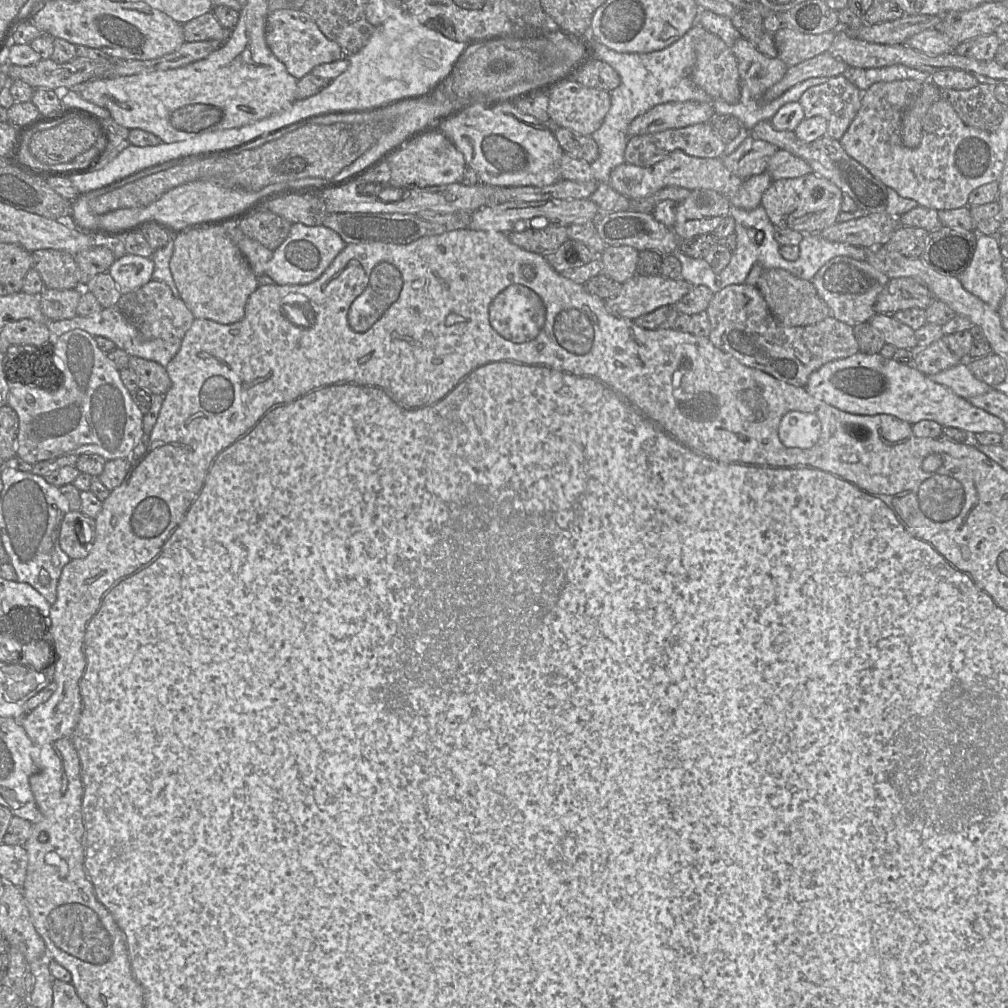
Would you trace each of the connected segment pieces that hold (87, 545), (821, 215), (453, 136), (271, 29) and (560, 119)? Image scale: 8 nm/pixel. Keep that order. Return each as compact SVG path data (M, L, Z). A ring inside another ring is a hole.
M70 511L64 516L59 534L59 544L71 559L87 556L95 539L95 519L80 511Z
M813 172L798 178L772 180L761 198L769 220L776 229L791 229L803 234L820 233L837 222L843 199L842 191L829 180Z
M474 104L453 116L435 123L437 131L443 133L464 155L466 165L474 169L481 183L501 187L545 187L560 181L560 165L565 152L555 135L547 126L531 115L521 113L516 106L483 106Z
M285 8L270 12L266 22L265 39L271 52L297 80L311 73L316 66L345 57L340 46L329 40L308 14L297 9Z
M562 81L549 94L548 114L550 121L582 136L592 136L603 124L611 107L610 92L589 88L577 81Z

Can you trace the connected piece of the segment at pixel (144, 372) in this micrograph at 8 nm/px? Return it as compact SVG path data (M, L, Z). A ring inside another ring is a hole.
M130 356L129 368L134 371L138 379L138 386L150 394L164 396L171 387L171 379L167 369L159 363Z

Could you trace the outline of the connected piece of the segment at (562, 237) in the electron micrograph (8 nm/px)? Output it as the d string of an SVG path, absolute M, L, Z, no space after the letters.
M553 222L544 229L534 230L530 228L523 232L512 231L508 236L513 244L543 256L556 251L569 239L568 227Z

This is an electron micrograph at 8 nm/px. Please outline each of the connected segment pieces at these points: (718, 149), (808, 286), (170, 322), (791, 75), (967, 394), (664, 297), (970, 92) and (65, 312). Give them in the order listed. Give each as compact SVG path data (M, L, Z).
M710 122L700 123L679 129L668 129L654 134L630 137L625 149L625 162L638 167L651 167L663 161L675 150L697 158L720 158L726 143L723 142L712 128Z
M781 268L764 269L756 283L777 321L785 326L807 326L831 316L829 306L817 293L811 281L801 279Z
M150 280L145 285L122 294L117 307L135 325L145 340L182 340L195 320L184 301L175 297L163 281Z
M824 52L811 59L788 68L784 77L770 87L762 96L761 102L771 102L796 84L814 77L836 77L843 75L849 66L841 59Z
M968 360L961 361L959 364L939 373L929 375L929 378L950 388L957 395L967 400L985 394L992 389L988 384L973 375L968 367Z
M636 274L622 284L616 297L605 300L605 307L615 317L634 320L662 306L674 305L692 287L682 278Z
M979 83L967 90L940 89L941 99L947 101L964 124L994 131L1002 121L1006 106L993 93L996 85Z
M45 288L39 297L41 311L48 321L71 319L77 316L81 288L66 290Z

